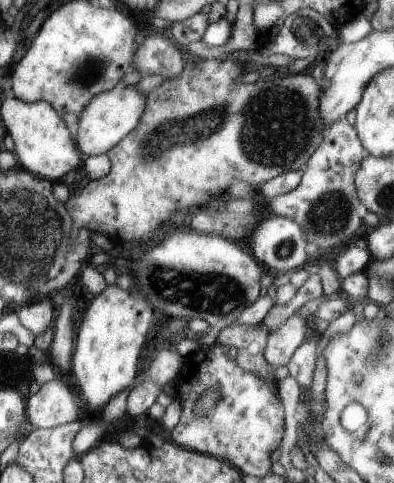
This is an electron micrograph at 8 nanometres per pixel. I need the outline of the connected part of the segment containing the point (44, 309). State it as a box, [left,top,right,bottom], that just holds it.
[16,297,57,337]

